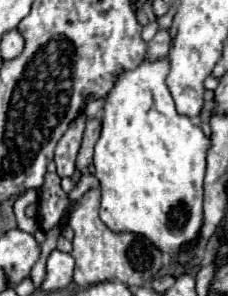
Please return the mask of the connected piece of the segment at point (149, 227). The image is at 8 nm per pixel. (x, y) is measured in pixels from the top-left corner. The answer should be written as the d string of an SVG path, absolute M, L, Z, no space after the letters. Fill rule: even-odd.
M144 59L138 67L118 75L100 115L102 129L94 147L94 167L100 181L100 219L112 231L130 231L148 237L160 251L176 257L184 243L198 237L202 227L202 181L206 173L206 151L210 139L190 117L174 109L172 95L164 83L170 71L168 59Z

